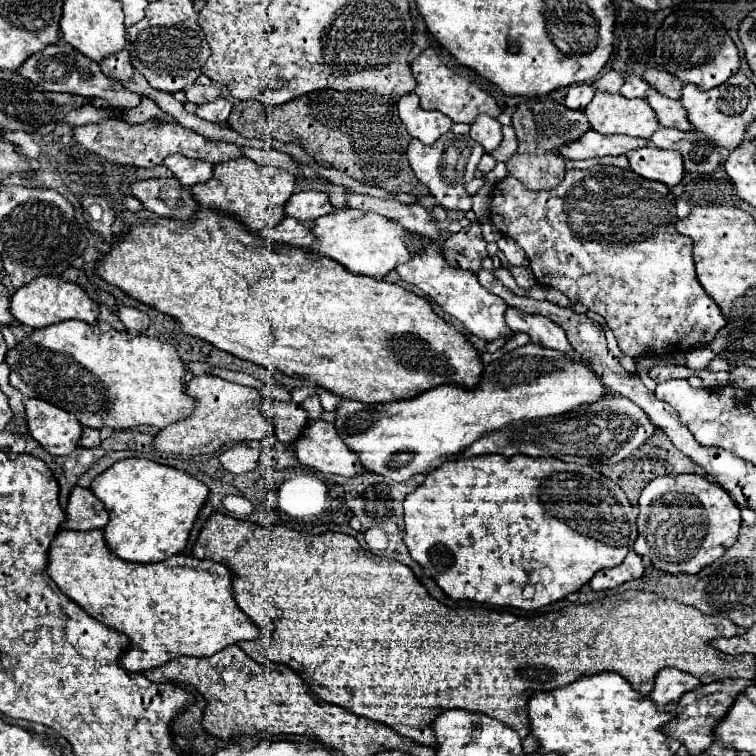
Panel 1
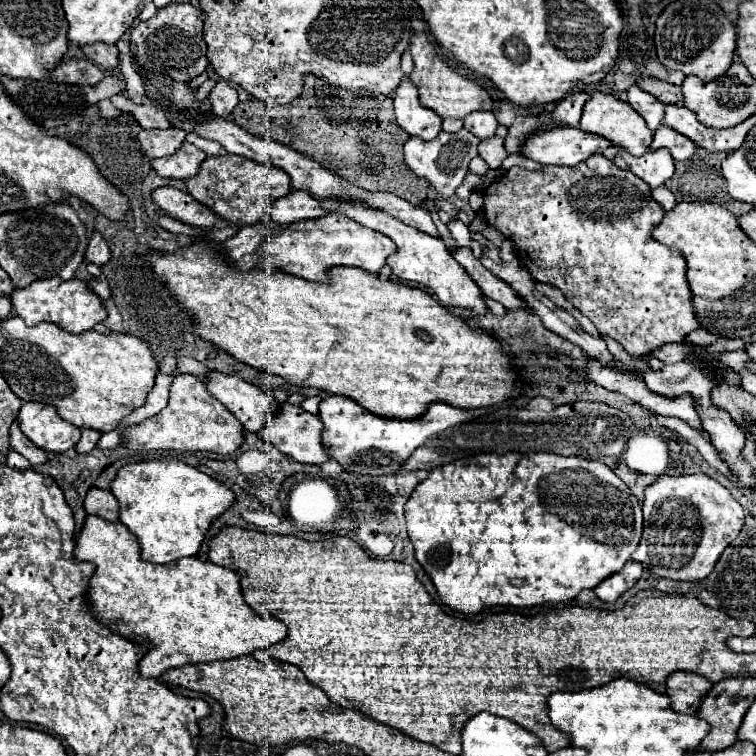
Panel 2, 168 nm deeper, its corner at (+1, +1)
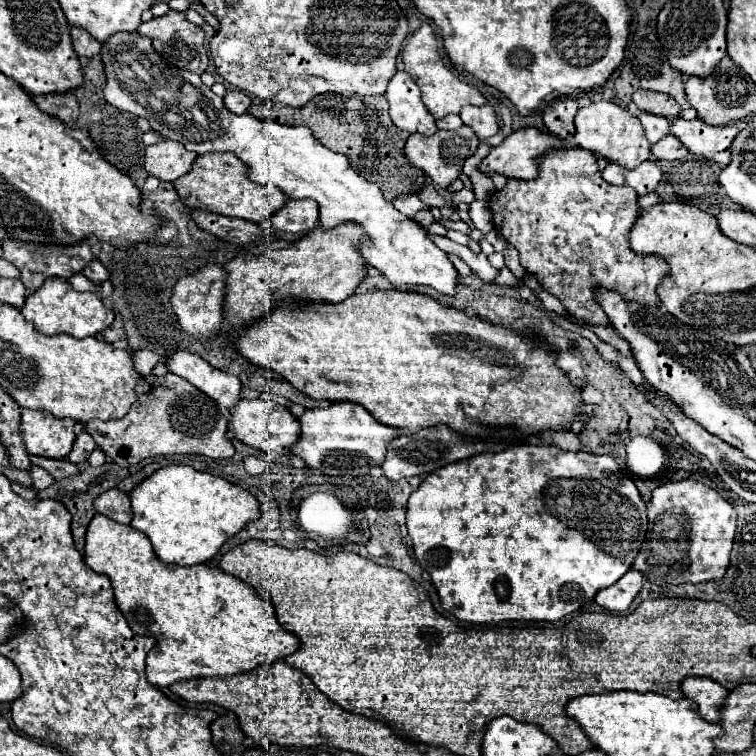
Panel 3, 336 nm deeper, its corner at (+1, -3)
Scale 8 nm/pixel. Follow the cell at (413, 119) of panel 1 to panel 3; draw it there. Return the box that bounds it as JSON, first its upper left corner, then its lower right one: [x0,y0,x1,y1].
[385,72,437,136]

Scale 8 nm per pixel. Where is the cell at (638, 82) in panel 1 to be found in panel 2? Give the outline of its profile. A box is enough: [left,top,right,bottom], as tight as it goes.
[627,86,663,130]

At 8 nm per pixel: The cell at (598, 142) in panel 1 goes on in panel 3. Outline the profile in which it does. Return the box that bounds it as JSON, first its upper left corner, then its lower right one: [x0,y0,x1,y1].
[477,128,563,180]

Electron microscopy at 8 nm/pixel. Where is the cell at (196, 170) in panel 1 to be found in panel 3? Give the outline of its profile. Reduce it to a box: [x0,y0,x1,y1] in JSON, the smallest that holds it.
[145,140,197,182]

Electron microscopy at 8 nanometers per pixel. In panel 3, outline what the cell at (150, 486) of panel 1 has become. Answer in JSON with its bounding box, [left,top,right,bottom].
[131,466,261,566]

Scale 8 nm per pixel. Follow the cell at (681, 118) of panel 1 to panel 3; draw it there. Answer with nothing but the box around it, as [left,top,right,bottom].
[671,118,739,166]

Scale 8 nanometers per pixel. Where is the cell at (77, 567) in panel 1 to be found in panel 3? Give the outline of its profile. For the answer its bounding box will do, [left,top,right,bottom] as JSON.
[85,514,299,688]

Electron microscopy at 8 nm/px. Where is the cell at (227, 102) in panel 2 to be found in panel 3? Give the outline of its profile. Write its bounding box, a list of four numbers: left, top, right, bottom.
[223,90,251,114]

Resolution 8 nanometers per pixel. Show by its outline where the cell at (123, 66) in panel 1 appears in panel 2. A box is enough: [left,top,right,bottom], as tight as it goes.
[81,42,119,70]

